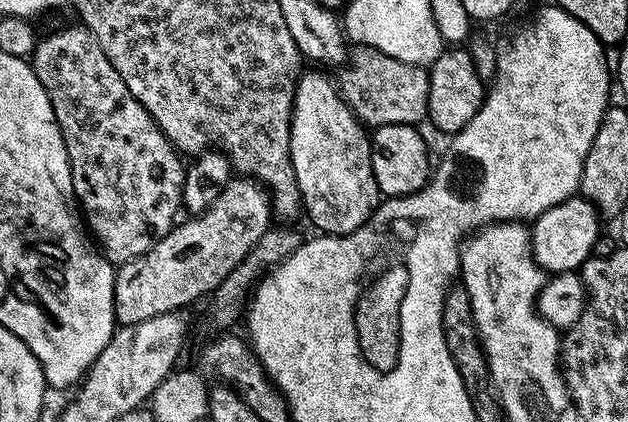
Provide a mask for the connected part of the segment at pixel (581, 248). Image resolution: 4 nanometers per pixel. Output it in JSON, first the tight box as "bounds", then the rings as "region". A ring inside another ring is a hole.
{"bounds":[531,194,602,274],"region":[[[580,194],[570,196],[562,204],[551,206],[551,210],[539,214],[531,224],[535,262],[549,274],[580,269],[593,255],[597,237],[602,235],[600,223],[602,221],[598,217],[597,208]]]}

